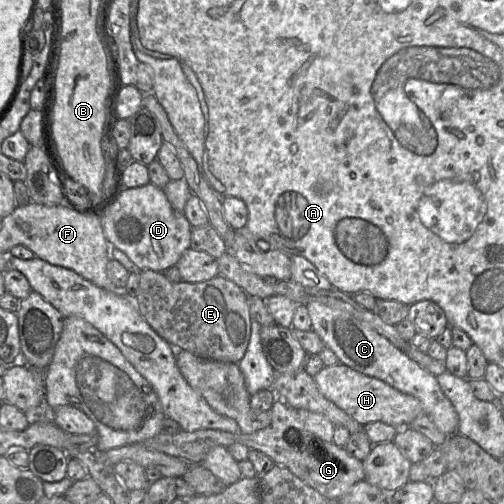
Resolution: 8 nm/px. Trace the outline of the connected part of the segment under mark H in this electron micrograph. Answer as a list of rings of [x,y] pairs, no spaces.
[[[345,364],[325,366],[314,376],[321,394],[357,421],[361,426],[380,421],[397,428],[409,427],[410,423],[424,413],[420,401],[398,391],[388,383],[364,375]]]

